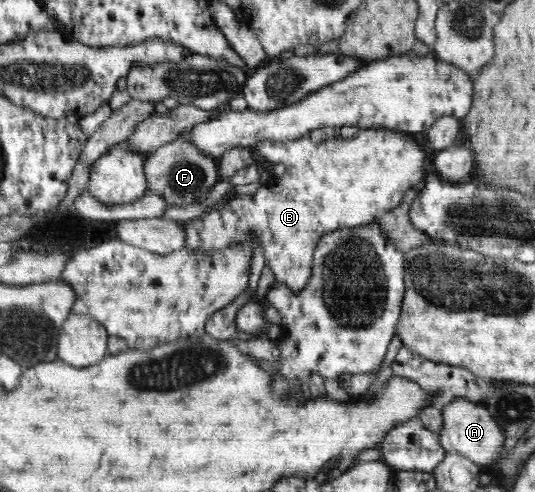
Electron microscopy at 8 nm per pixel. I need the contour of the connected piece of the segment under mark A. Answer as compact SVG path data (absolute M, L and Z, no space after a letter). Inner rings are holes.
M455 398L441 409L443 424L440 425L436 438L439 439L439 446L443 447L445 452L465 456L485 472L491 465L499 464L500 460L505 458L506 455L503 453L505 431L499 427L499 423L489 413L484 403L472 403L466 399Z

